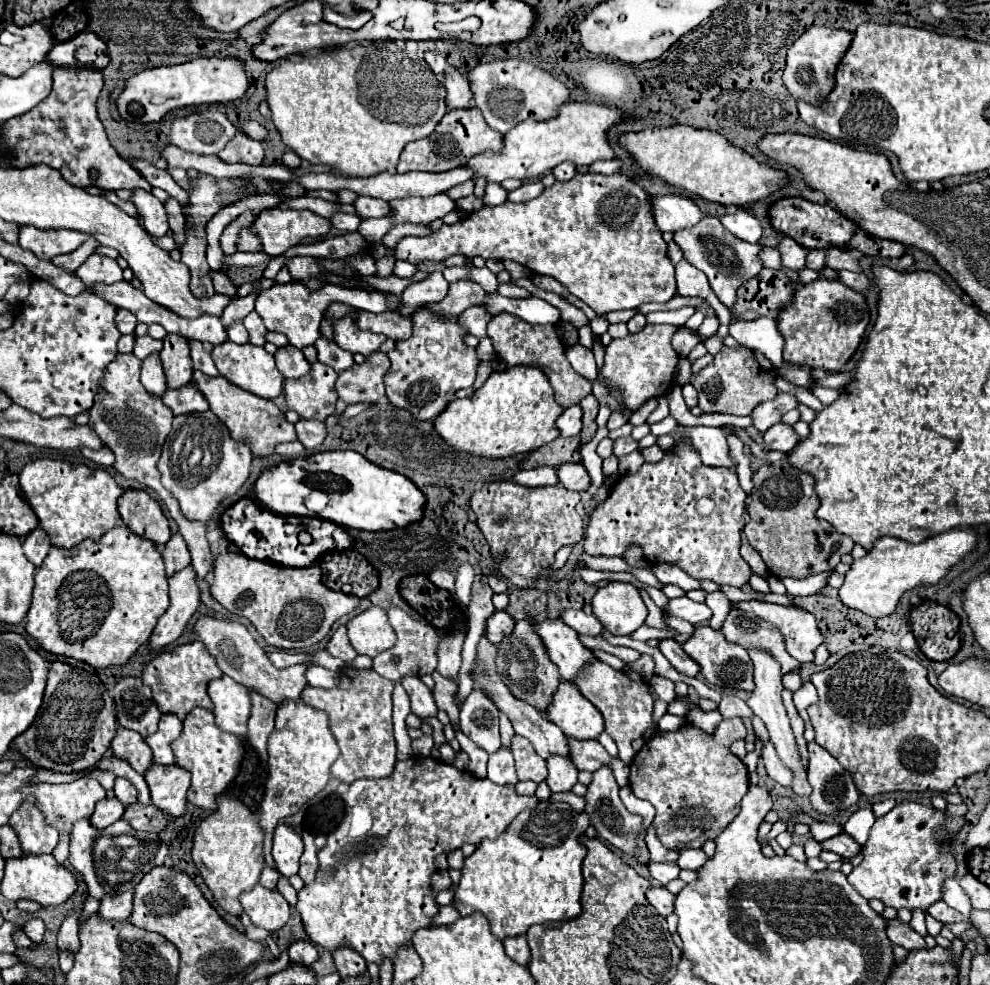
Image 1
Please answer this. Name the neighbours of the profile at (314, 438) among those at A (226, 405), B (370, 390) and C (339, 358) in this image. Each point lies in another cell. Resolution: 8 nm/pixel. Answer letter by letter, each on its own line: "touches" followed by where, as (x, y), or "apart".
A: touches (296, 432)
B: apart
C: apart

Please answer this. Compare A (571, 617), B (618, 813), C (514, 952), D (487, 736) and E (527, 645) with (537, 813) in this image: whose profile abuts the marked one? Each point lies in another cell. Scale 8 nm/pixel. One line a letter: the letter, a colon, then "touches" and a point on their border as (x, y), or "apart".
A: apart
B: touches (588, 817)
C: touches (514, 936)
D: apart
E: apart

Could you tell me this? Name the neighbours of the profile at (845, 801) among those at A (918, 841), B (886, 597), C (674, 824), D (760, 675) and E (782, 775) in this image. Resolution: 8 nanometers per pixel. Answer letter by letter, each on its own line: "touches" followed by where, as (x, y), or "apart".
A: apart
B: apart
C: apart
D: touches (808, 782)
E: apart

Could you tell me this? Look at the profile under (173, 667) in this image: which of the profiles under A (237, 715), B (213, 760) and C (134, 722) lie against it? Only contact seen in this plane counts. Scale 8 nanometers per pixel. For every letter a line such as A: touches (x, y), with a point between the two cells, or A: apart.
A: touches (207, 690)
B: touches (194, 708)
C: touches (151, 694)

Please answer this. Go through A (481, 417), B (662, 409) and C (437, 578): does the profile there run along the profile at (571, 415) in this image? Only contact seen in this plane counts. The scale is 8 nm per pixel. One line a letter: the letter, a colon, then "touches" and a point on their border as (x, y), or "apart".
A: touches (556, 420)
B: apart
C: apart

